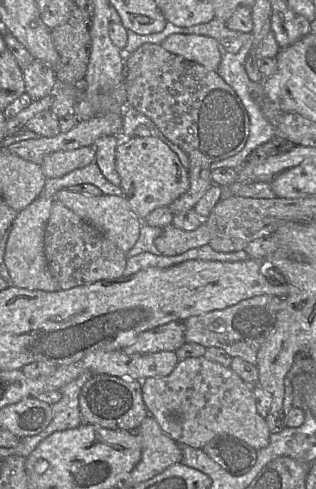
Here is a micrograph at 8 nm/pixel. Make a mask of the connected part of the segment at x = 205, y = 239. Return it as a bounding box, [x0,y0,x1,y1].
[154,221,210,256]

